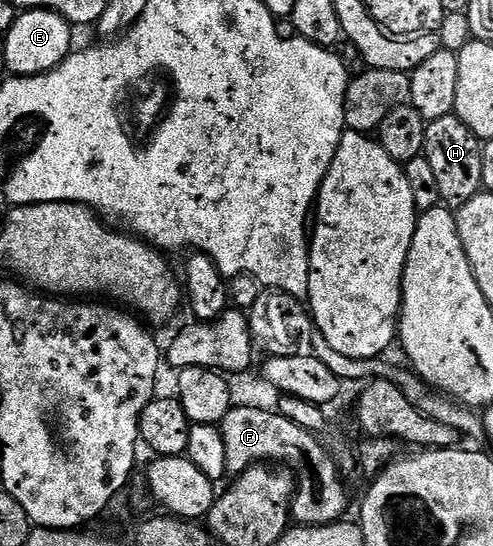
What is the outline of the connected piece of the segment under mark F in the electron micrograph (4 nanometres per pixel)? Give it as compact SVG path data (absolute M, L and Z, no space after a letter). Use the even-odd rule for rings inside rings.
M233 407L226 413L226 417L218 425L222 433L222 441L226 441L226 469L228 475L235 477L241 475L247 467L257 465L283 465L294 476L296 481L296 494L292 497L291 518L297 524L306 527L321 527L331 523L341 522L348 511L348 491L344 488L342 472L336 466L331 450L327 451L322 444L316 443L317 436L313 432L302 429L302 425L294 425L286 417L282 417L279 410L266 412L261 409Z

